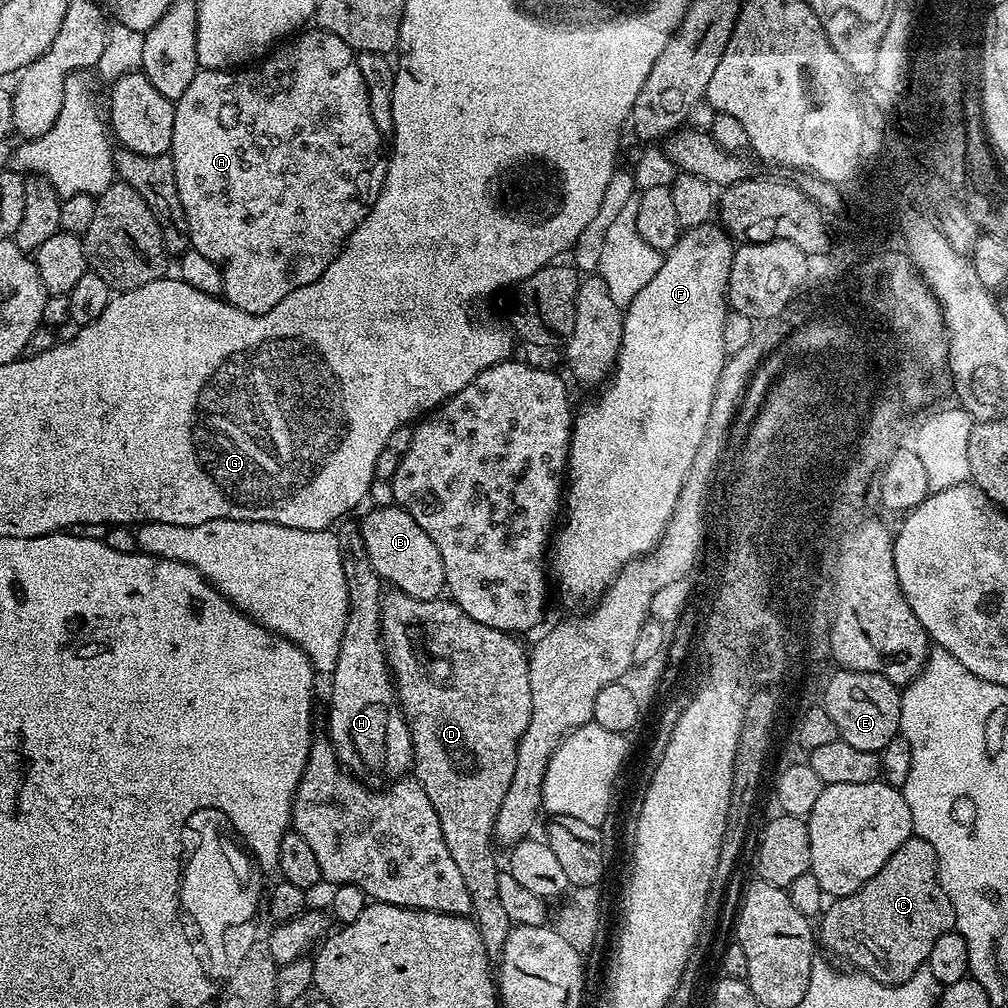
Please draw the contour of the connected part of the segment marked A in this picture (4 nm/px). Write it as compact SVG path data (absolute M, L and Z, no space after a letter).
M323 30L308 31L301 31L295 38L281 43L255 66L248 66L243 70L197 71L190 86L186 86L186 94L175 101L174 138L170 159L174 162L174 179L178 181L178 198L182 198L182 210L186 214L191 251L206 254L206 258L214 262L214 266L220 269L220 277L224 283L223 299L251 316L271 312L291 292L314 282L322 275L326 266L330 266L330 262L334 262L334 258L344 249L352 231L374 206L388 169L386 144L371 118L370 98L359 70L357 53L334 34Z

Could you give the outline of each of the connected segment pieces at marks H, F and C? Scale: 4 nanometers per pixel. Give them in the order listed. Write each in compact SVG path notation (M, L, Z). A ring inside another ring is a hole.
M352 518L345 519L339 525L338 535L342 554L342 574L346 574L348 617L346 630L342 634L342 650L338 650L338 662L330 674L332 693L328 696L328 704L332 709L328 712L326 734L336 751L336 757L351 775L363 780L369 786L388 786L409 775L414 759L412 735L404 711L400 708L400 699L396 696L396 685L388 666L388 658L384 654L384 641L380 639L382 581L374 566L370 566L370 554L366 554L359 523L355 519L352 521Z
M709 222L697 228L689 228L680 236L672 249L666 252L661 268L654 278L647 283L624 314L624 333L622 346L616 359L616 367L612 369L604 393L589 404L579 405L572 421L572 441L568 451L568 475L566 477L566 503L562 508L562 527L555 533L554 547L550 552L550 568L554 573L554 584L560 587L564 600L568 604L584 604L587 600L599 601L607 592L616 575L625 566L640 557L648 555L668 528L670 518L674 514L674 506L678 506L678 494L682 494L682 486L686 482L686 474L690 474L690 466L694 466L694 458L706 438L706 426L710 422L710 406L714 406L714 390L718 386L718 378L724 369L726 353L724 350L724 323L730 311L728 303L728 279L734 251L733 237L724 231L719 223Z
M913 834L866 882L853 896L842 896L833 899L823 909L819 917L818 940L824 943L828 952L833 952L840 960L845 960L845 965L861 972L867 972L878 982L883 984L901 984L912 977L917 968L925 967L928 963L928 955L934 942L942 938L942 934L953 931L956 915L950 898L946 898L946 890L942 890L938 878L938 866L936 855L930 842L926 842L920 836Z

